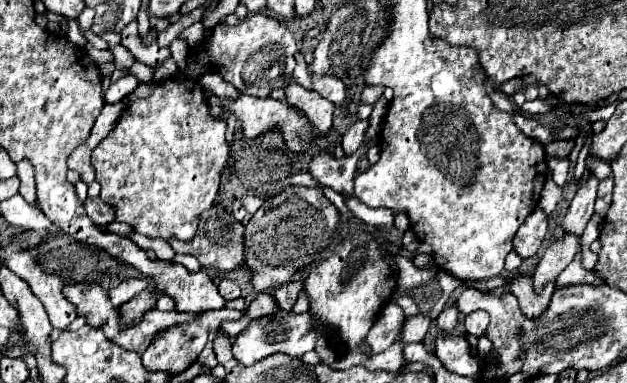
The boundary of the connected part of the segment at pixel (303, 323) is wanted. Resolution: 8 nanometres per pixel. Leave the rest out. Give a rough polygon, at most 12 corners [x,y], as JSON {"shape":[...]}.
{"shape":[[308,313],[262,317],[234,337],[252,365],[274,353],[302,357],[316,339]]}

